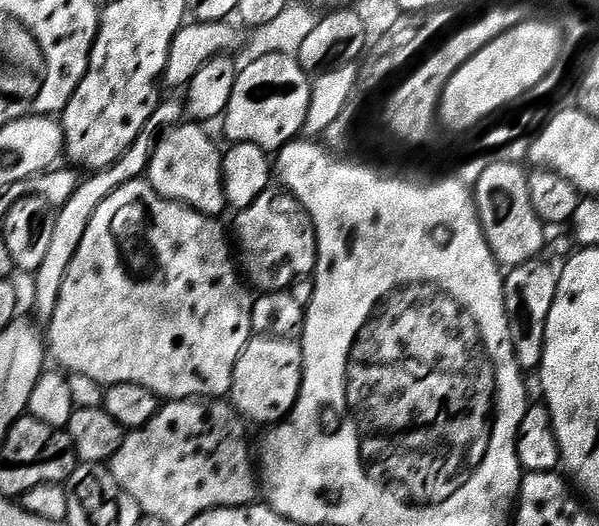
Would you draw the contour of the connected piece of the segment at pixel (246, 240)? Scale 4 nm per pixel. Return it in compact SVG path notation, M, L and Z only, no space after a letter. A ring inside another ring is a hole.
M284 189L264 191L247 209L236 212L235 218L232 234L240 266L250 284L258 283L262 292L283 291L316 272L317 231L305 206L294 195Z

